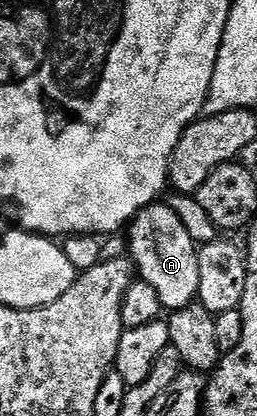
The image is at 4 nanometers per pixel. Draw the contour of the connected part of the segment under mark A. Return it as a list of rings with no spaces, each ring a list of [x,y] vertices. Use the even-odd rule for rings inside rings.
[[[165,202],[146,207],[128,225],[129,251],[136,271],[157,291],[166,311],[185,309],[198,299],[200,260],[198,245],[191,238],[177,212]]]

